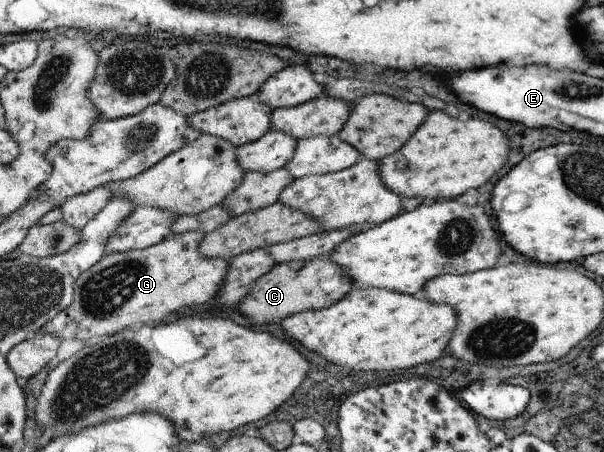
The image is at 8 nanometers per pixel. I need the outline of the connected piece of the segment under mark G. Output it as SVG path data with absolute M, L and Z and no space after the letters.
M192 230L171 234L149 248L106 255L77 279L73 305L46 322L41 330L57 335L61 341L89 343L121 333L128 326L134 328L134 324L156 324L172 312L213 303L225 286L231 263L226 258L202 255L200 246L204 240L202 232Z

